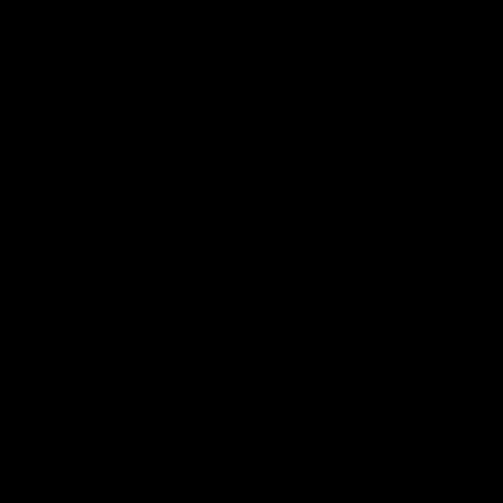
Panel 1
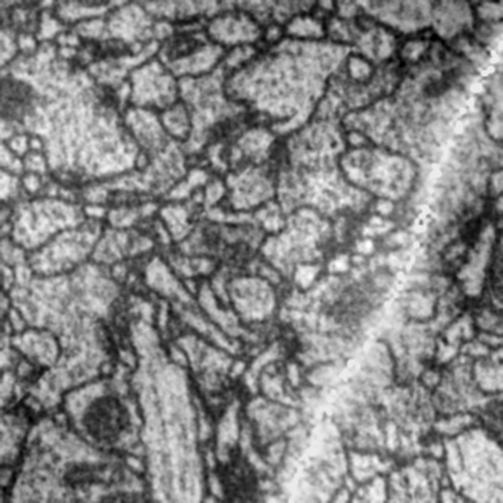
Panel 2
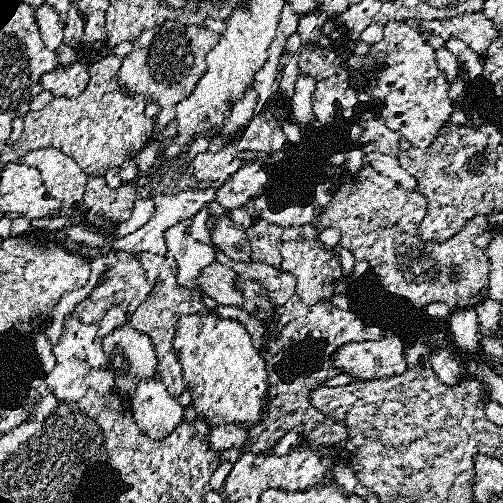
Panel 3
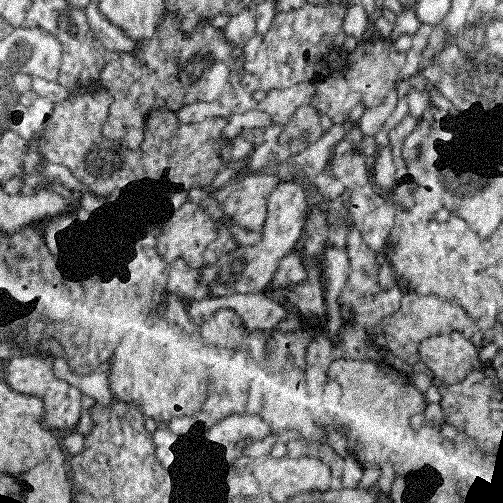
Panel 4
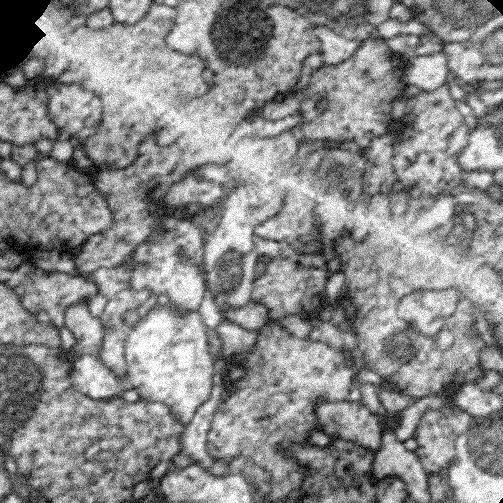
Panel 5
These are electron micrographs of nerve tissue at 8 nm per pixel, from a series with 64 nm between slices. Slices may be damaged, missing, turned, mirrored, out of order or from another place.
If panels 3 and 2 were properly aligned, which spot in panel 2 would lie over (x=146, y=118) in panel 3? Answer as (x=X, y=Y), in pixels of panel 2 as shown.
(x=104, y=359)

